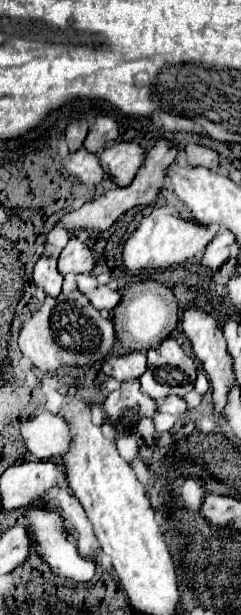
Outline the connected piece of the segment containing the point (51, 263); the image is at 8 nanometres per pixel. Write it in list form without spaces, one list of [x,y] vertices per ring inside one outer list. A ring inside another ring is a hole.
[[[38,258],[34,266],[34,284],[52,298],[62,292],[62,274],[56,268],[56,258]]]

